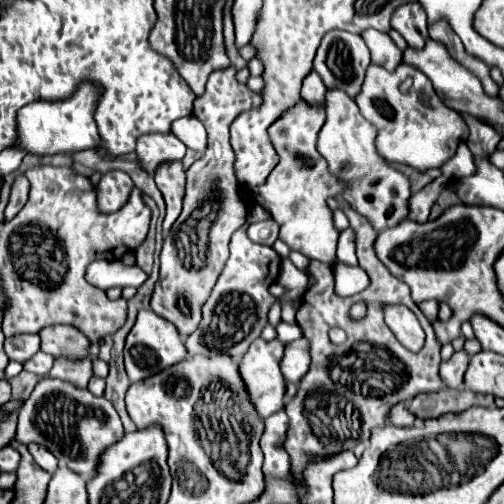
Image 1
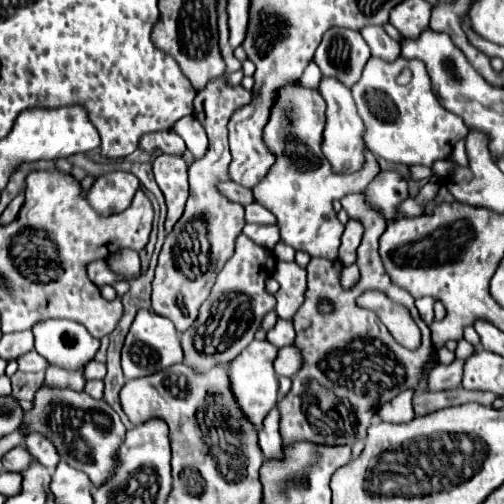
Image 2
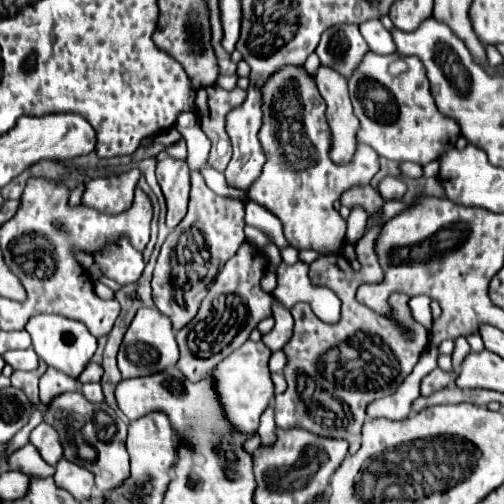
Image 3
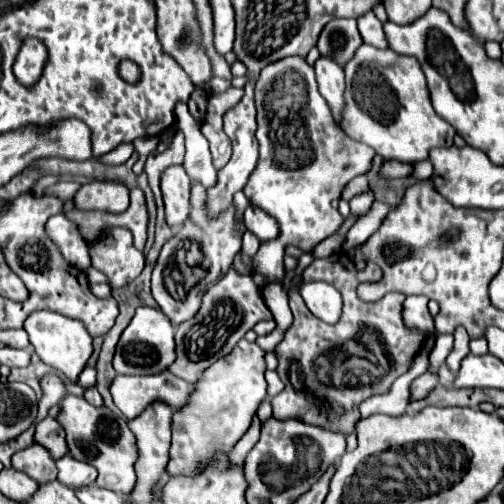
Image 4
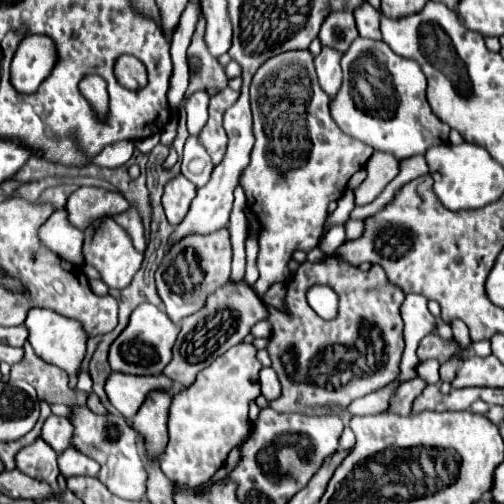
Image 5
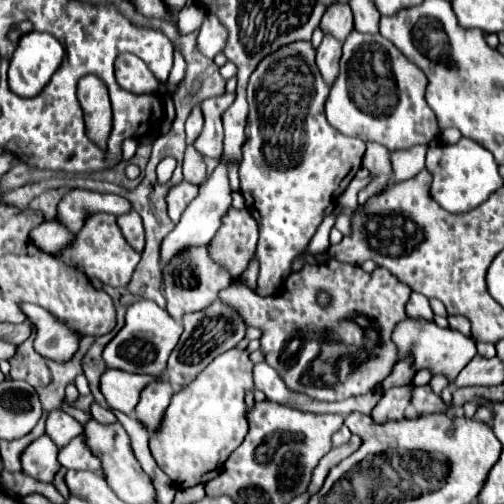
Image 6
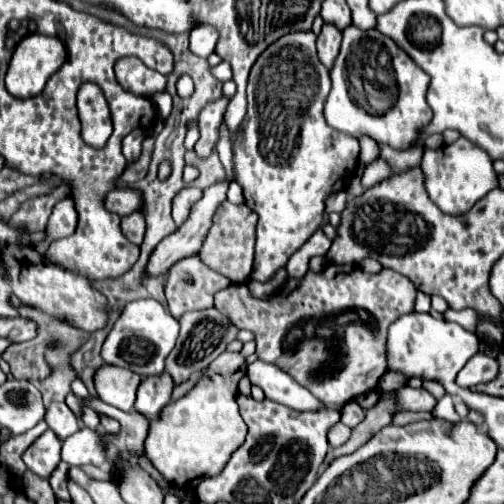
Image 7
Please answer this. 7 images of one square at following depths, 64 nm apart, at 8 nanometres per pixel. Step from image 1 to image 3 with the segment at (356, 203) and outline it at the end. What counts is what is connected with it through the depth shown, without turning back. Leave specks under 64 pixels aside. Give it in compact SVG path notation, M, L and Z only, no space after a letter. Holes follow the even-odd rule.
M320 66L316 74L316 86L326 100L326 118L330 124L330 160L334 164L350 164L356 152L356 132L360 128L360 120L352 112L352 102L348 96L348 82L344 76L332 72L332 68ZM386 176L378 182L378 194L388 202L388 200L400 200L406 194L406 184L402 178Z

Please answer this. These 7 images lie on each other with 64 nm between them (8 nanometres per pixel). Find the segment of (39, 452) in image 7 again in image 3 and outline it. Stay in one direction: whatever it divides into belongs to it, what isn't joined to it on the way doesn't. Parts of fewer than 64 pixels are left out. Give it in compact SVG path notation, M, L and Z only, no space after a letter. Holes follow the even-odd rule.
M24 444L22 448L14 450L8 456L8 466L10 470L18 470L28 476L52 476L54 472L50 464L44 464L44 460L40 460L40 454L36 448L32 448L32 444Z

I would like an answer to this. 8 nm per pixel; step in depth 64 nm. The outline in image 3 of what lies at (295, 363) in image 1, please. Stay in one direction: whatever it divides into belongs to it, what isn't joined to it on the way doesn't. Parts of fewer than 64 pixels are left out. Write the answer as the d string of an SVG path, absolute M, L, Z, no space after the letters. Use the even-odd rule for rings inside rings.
M282 350L272 354L272 360L270 360L270 370L272 372L282 372L286 368L286 364L288 364L288 358L286 358L286 354Z

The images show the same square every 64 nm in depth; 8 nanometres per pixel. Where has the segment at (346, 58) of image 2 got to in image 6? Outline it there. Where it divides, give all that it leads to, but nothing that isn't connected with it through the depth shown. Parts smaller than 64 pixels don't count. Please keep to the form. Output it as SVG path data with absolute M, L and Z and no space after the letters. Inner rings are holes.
M332 4L332 8L328 8L328 12L322 16L320 30L324 34L334 36L338 42L344 42L348 38L348 34L354 30L350 6L348 4Z

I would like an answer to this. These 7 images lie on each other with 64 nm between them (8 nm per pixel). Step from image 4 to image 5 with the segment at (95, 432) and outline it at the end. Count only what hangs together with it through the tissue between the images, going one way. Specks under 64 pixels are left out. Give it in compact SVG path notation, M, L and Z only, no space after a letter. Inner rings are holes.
M72 406L68 420L74 426L72 446L100 464L98 480L116 496L126 500L142 500L146 494L148 474L138 450L138 436L120 414L94 414L88 406Z

